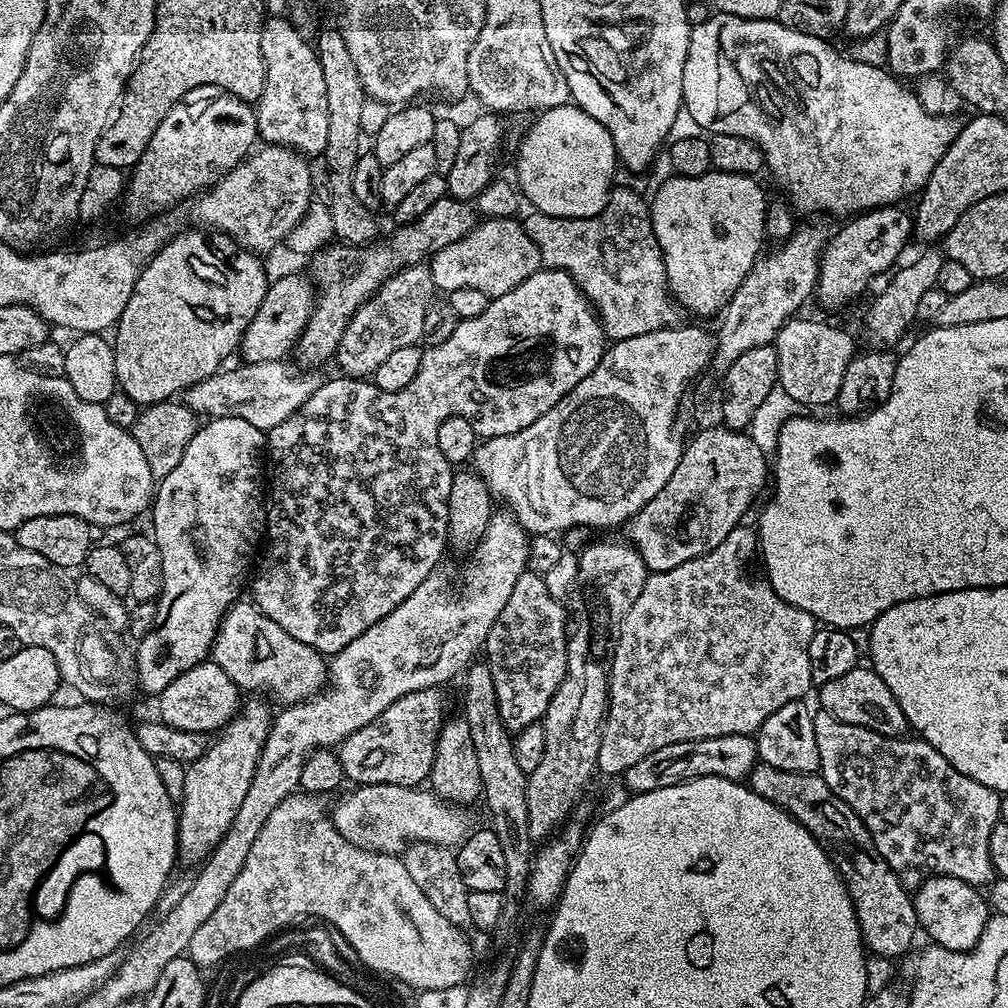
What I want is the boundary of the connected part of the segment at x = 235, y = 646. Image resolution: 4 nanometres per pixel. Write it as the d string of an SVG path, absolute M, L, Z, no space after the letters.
M243 600L237 601L235 604L232 605L232 607L229 608L227 614L223 618L223 622L220 623L220 628L216 633L216 640L213 644L212 651L210 654L213 663L222 666L222 670L226 671L226 674L230 675L231 680L235 682L238 688L246 692L247 690L256 690L258 692L255 693L258 694L264 694L260 692L266 692L268 695L280 701L278 703L284 706L287 706L289 704L299 704L304 700L312 699L313 696L319 693L327 683L328 664L325 660L325 657L320 652L314 650L313 647L307 646L306 643L299 642L299 640L297 640L296 638L291 637L290 634L286 633L286 630L283 630L282 626L279 626L276 622L274 622L273 619L270 619L265 616L264 612L261 611L260 608L256 607L255 603L252 603L248 600L246 600L246 602L243 602Z

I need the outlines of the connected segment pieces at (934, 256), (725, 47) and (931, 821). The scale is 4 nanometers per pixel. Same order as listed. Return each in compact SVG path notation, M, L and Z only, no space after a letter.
M943 251L924 252L917 260L910 261L905 268L897 267L887 277L888 285L873 298L872 305L868 308L868 317L864 320L864 336L868 339L869 349L892 350L897 347L895 344L903 338L904 331L916 320L918 302L922 294L936 287L938 273L942 271L945 259Z
M717 11L706 22L702 22L702 26L692 29L686 65L686 88L689 93L696 92L694 111L698 126L712 136L737 136L759 146L760 153L764 156L766 172L776 179L777 186L785 192L781 193L797 213L829 212L832 216L848 218L853 214L874 208L895 205L904 195L915 197L930 178L934 166L938 166L938 162L952 145L952 140L959 134L961 125L951 124L944 114L929 115L920 105L917 93L903 88L900 85L903 83L887 67L867 65L866 62L855 60L848 54L843 56L838 49L831 48L832 46L829 41L822 38L814 38L810 34L790 30L790 26L782 26L776 18L745 18L729 12Z
M823 710L813 715L812 721L820 759L818 775L838 798L842 798L842 802L846 802L846 806L850 806L850 810L854 810L854 814L858 814L878 854L886 858L905 888L915 889L929 876L958 878L973 886L987 885L993 879L990 834L994 826L1001 823L1001 793L954 770L954 766L950 766L950 762L925 740L883 736L869 728L850 726Z

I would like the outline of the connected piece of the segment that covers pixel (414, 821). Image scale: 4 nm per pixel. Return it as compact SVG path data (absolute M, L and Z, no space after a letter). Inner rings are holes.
M362 784L351 790L353 792L336 809L331 809L330 815L342 838L370 852L400 854L409 842L459 846L468 839L474 828L463 807L449 804L435 792L420 786L407 788L393 784Z

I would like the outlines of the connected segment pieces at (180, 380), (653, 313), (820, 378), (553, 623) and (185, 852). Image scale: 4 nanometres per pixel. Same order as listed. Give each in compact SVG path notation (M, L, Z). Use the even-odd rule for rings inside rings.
M196 230L196 231L200 232L177 231L175 235L173 235L171 239L169 239L167 244L163 244L163 246L161 246L160 249L154 253L152 259L149 260L148 265L145 266L145 268L143 268L143 270L141 270L140 272L138 282L136 283L136 285L134 286L134 290L130 294L130 302L126 302L126 310L122 310L120 319L117 320L114 325L114 333L116 332L116 338L114 337L114 347L116 354L116 383L118 385L119 391L125 392L126 394L130 394L130 398L134 398L134 402L141 406L157 404L158 402L162 402L163 400L170 400L179 397L190 386L200 382L202 378L210 378L215 372L221 371L222 365L225 363L225 361L223 362L223 360L226 359L227 356L231 354L231 352L235 353L237 349L239 349L240 340L241 338L244 337L244 331L246 330L246 326L250 323L250 321L252 321L252 319L254 318L254 314L258 314L258 306L262 306L262 302L264 301L264 295L266 294L266 290L268 289L270 283L270 276L267 276L267 274L264 273L264 264L262 261L260 261L263 259L261 259L261 257L257 255L257 253L249 252L247 250L241 250L238 247L236 241L229 238L227 235L209 234L207 231L204 230Z
M613 187L608 205L590 218L571 220L535 210L529 213L528 217L523 217L522 223L526 234L534 238L534 246L538 246L541 265L572 275L572 280L599 316L600 325L604 327L604 335L609 341L638 338L638 334L650 334L659 328L675 328L681 323L681 309L668 291L664 255L654 234L649 201L643 200L634 189Z
M793 318L783 324L774 341L778 354L778 387L786 390L786 394L790 394L790 398L794 398L800 406L835 405L838 390L842 390L842 378L846 378L846 366L850 366L854 355L852 336L820 320L800 319Z
M525 570L518 578L514 591L510 594L510 602L502 606L502 614L494 622L486 641L486 663L492 671L494 690L497 694L497 706L500 716L508 730L515 734L526 726L543 721L546 710L550 706L550 698L564 681L568 669L568 634L570 616L564 608L548 593L547 579L531 570Z
M263 699L243 701L239 713L232 717L230 723L220 729L218 735L209 743L206 754L193 760L186 768L186 790L184 797L178 802L178 819L176 821L176 846L178 860L183 864L199 865L222 842L226 830L230 830L230 822L234 822L234 814L238 814L238 806L242 806L246 798L246 790L250 790L250 782L258 766L258 760L268 737L268 730L274 719L273 709L263 704Z

